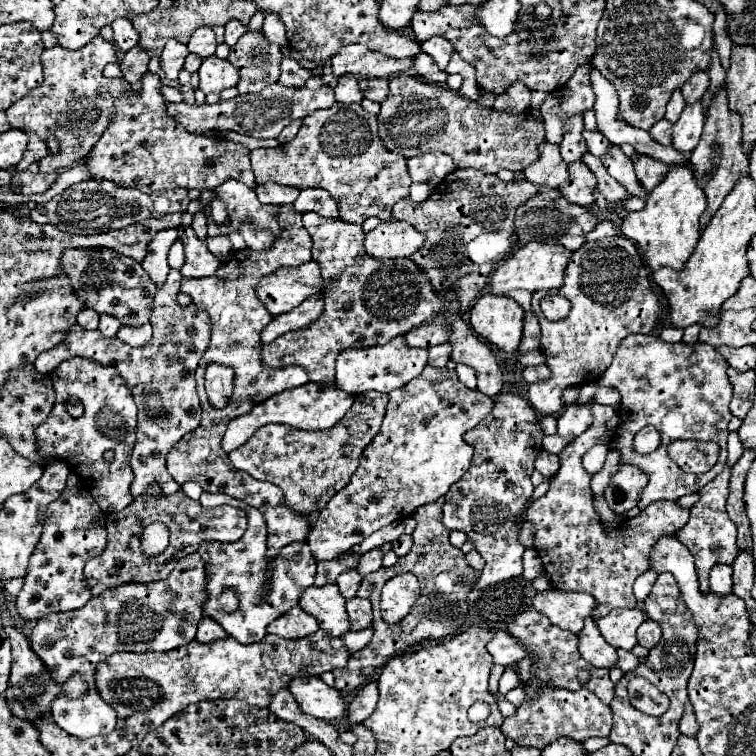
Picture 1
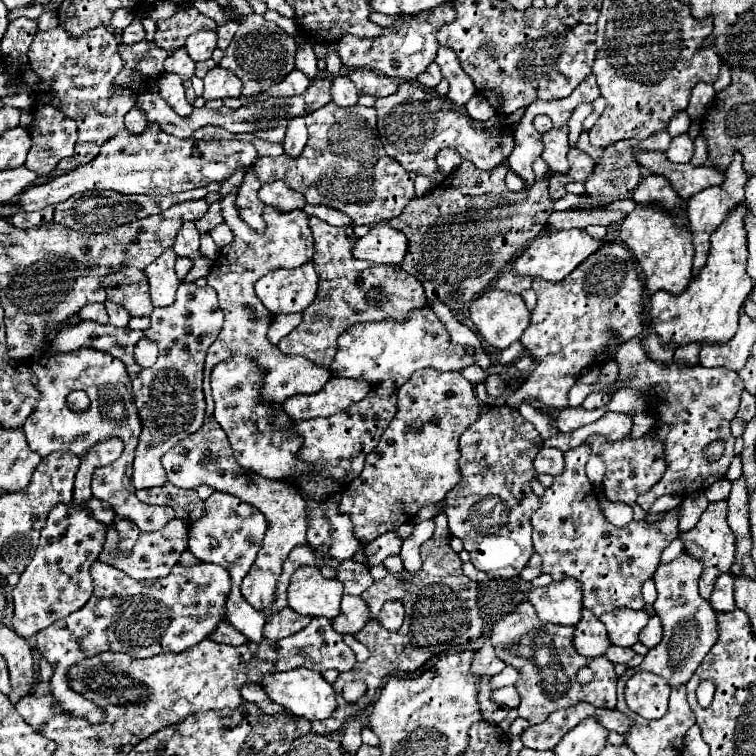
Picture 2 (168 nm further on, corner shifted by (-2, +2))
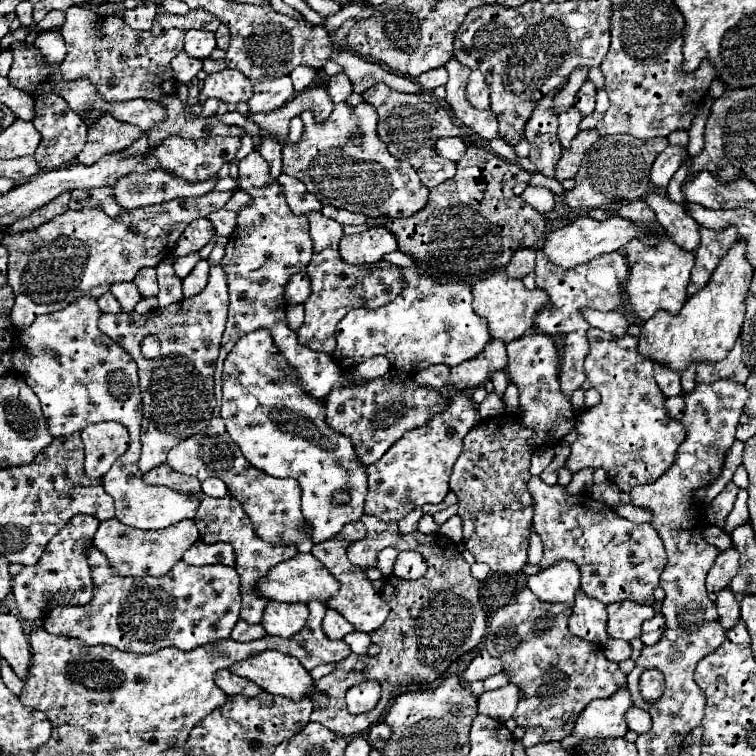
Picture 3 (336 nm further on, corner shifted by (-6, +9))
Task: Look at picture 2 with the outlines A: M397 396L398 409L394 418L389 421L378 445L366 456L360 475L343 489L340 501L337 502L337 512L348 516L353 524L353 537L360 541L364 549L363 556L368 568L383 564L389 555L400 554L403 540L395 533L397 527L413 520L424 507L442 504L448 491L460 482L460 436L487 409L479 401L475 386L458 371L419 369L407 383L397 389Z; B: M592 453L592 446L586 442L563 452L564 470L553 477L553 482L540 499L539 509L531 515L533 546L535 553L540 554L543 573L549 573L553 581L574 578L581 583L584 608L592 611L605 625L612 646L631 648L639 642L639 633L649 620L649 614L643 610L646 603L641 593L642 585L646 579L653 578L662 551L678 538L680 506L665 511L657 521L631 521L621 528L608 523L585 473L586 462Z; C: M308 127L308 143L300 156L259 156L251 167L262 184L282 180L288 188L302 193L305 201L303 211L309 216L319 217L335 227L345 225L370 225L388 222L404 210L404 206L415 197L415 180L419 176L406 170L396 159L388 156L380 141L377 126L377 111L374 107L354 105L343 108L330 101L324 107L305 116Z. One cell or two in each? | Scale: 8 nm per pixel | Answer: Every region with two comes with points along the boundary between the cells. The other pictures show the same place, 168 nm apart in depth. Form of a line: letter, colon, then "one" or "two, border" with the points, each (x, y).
A: two, border (394, 531), (388, 530), (383, 532), (362, 546)
B: two, border (642, 610), (628, 606), (617, 606), (605, 612), (599, 618)
C: two, border (307, 203), (317, 204), (321, 202), (335, 207), (349, 218), (351, 224)

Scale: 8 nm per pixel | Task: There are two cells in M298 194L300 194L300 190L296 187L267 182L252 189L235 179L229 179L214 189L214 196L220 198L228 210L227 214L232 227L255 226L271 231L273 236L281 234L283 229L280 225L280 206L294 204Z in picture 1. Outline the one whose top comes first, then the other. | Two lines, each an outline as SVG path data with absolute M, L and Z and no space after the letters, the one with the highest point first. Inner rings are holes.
M229 179L214 189L214 196L225 204L232 227L255 226L281 234L280 207L260 203L254 189L244 183Z
M273 182L257 185L254 188L254 192L260 203L279 207L281 205L294 204L298 194L300 194L300 190L296 189L296 187L283 186Z

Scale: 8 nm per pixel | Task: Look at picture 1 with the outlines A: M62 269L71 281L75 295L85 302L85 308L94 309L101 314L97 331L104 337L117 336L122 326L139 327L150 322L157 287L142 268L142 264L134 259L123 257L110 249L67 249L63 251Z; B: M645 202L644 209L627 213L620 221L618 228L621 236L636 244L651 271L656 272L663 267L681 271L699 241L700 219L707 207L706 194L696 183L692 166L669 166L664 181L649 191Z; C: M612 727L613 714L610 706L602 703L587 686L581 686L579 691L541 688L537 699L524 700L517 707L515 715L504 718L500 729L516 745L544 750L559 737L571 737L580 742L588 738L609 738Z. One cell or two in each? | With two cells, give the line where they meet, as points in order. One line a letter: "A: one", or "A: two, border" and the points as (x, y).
A: two, border (101, 314), (111, 314), (122, 325)
B: one
C: one

